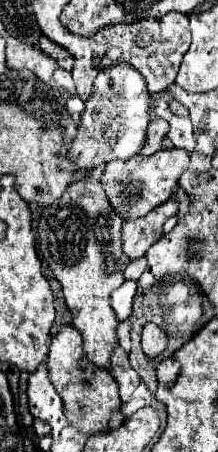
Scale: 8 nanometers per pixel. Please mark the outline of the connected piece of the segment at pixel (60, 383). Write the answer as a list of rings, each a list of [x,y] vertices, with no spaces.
[[[72,324],[62,326],[60,332],[52,338],[48,354],[48,374],[56,392],[64,402],[64,410],[72,426],[80,428],[88,436],[108,430],[110,414],[120,408],[118,384],[106,368],[98,368],[86,358],[82,350],[82,334],[76,332]]]

